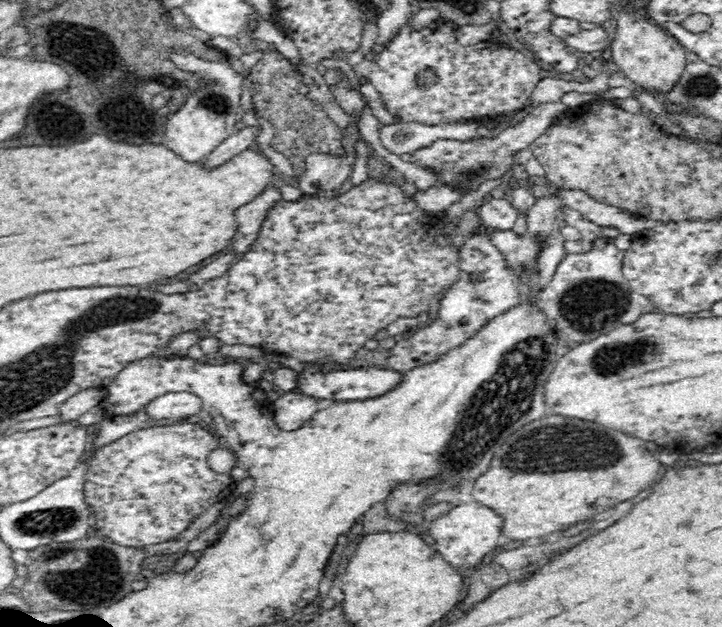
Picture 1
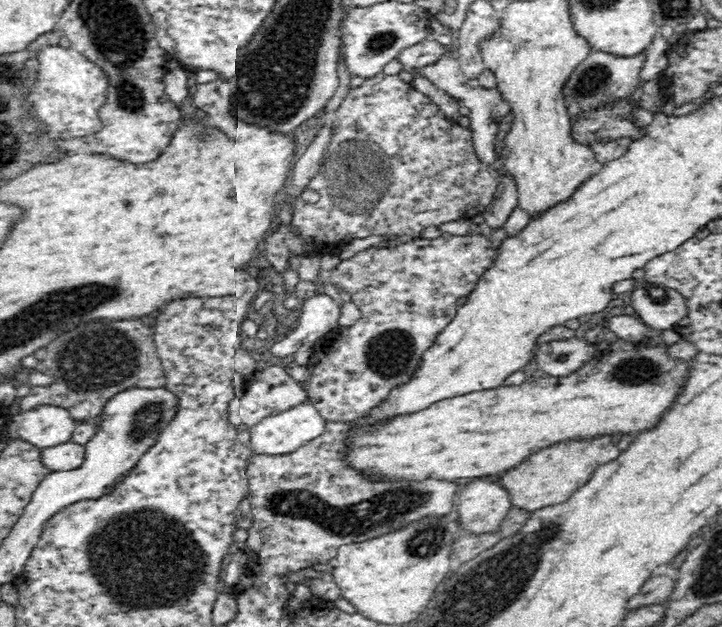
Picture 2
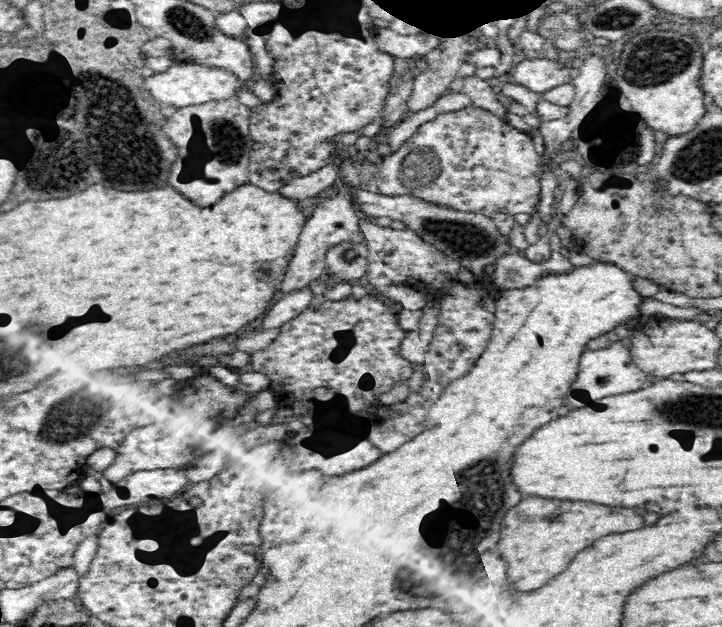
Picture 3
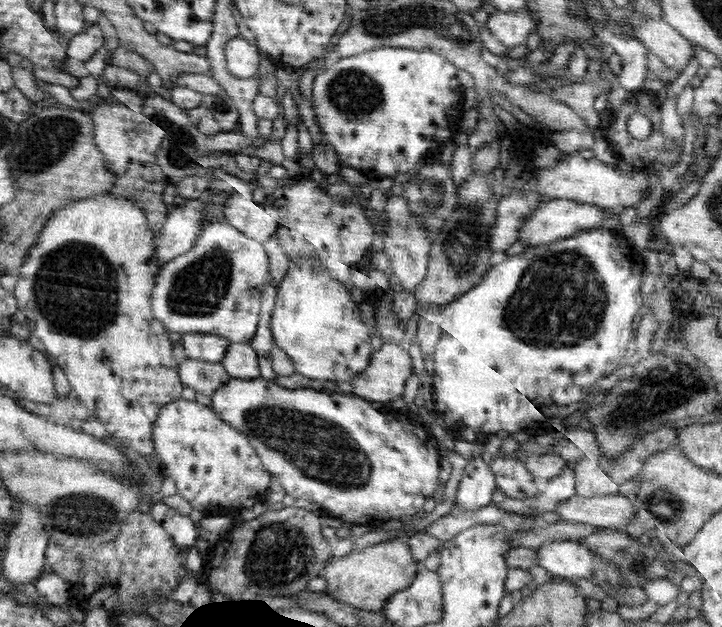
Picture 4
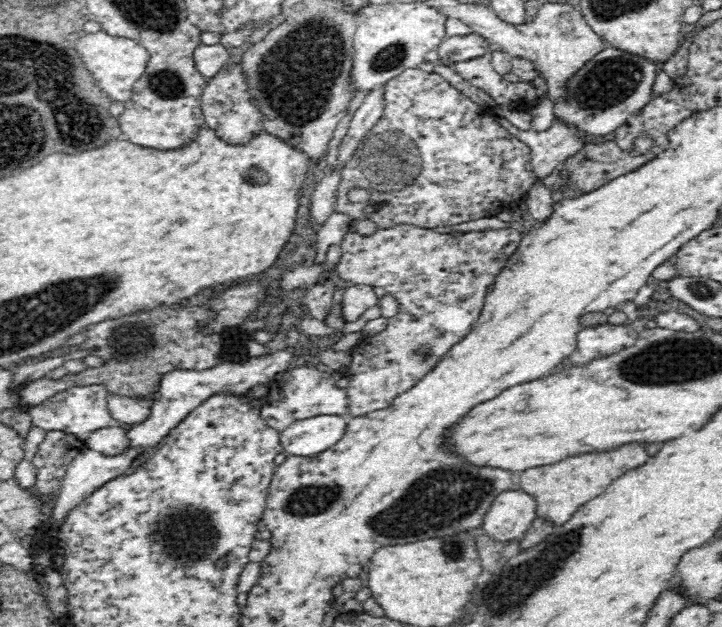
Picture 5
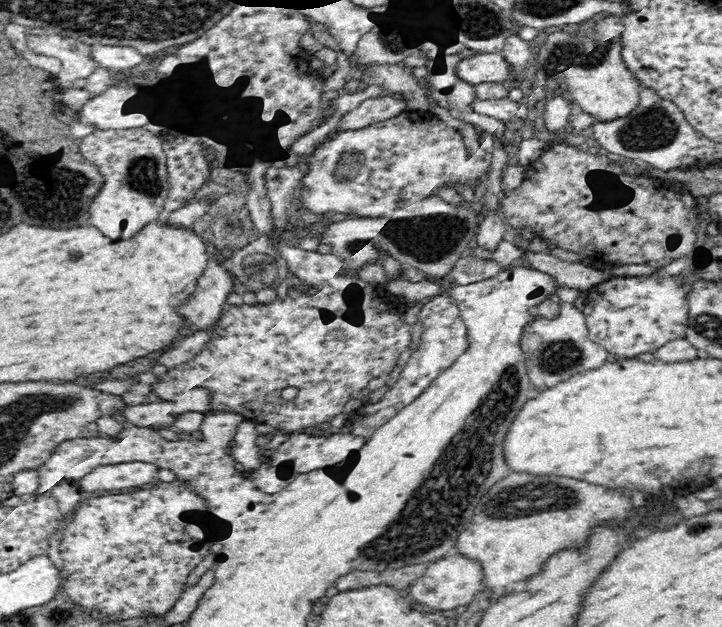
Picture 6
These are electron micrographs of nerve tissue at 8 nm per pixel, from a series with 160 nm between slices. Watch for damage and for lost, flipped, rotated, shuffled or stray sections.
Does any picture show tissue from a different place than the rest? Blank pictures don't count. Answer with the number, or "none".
4

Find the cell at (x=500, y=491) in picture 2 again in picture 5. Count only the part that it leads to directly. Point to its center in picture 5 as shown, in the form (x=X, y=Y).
(x=511, y=515)

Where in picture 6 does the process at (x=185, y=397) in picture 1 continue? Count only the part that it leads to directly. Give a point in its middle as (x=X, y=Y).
(x=136, y=475)

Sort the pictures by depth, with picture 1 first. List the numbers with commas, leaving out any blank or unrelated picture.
1, 6, 3, 5, 2

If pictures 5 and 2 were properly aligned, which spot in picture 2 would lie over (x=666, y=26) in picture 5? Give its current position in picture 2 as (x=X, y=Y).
(x=641, y=34)

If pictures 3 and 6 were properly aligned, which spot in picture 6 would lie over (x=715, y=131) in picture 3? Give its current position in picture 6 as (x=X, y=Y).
(x=653, y=102)

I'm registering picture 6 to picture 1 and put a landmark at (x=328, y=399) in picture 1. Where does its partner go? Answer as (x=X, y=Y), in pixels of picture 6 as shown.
(x=308, y=472)

